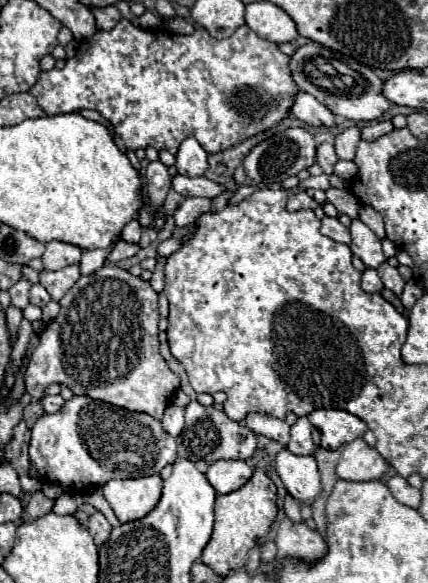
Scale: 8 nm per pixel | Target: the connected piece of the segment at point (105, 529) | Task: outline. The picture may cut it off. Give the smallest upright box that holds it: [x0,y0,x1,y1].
[89,512,111,546]

